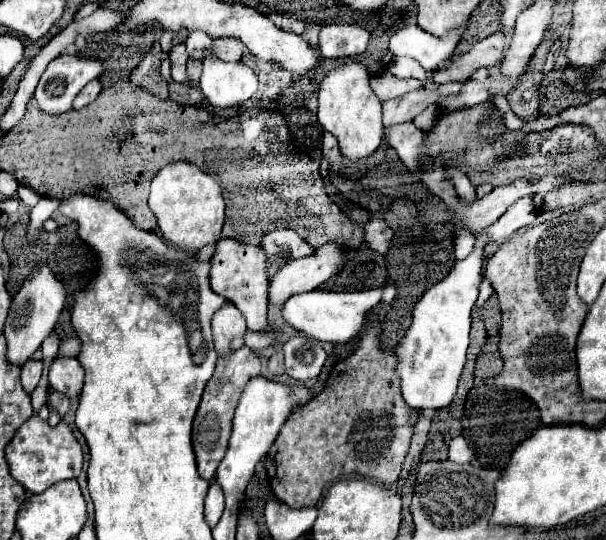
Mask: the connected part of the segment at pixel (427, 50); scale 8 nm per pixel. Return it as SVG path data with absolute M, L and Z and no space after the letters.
M405 26L395 32L389 40L389 52L397 56L409 56L417 60L425 70L433 70L453 56L457 42L461 40L461 30L453 30L447 38L435 38L419 26Z

